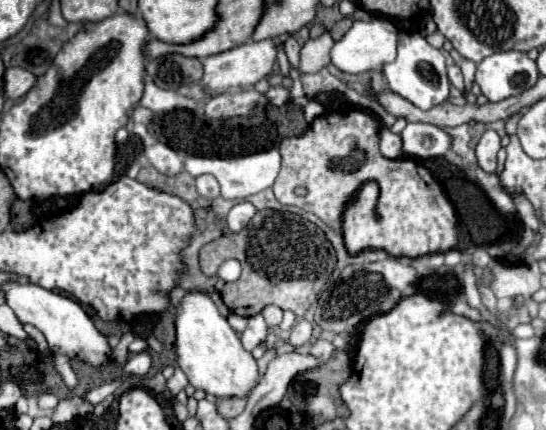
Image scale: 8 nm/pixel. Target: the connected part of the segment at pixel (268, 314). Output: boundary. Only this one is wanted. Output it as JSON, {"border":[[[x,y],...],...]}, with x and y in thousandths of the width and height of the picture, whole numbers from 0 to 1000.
{"border":[[[485,712],[485,716],[478,721],[478,730],[482,730],[485,749],[489,749],[496,763],[504,763],[504,758],[511,758],[511,753],[515,753],[518,721],[515,721],[511,712]]]}

